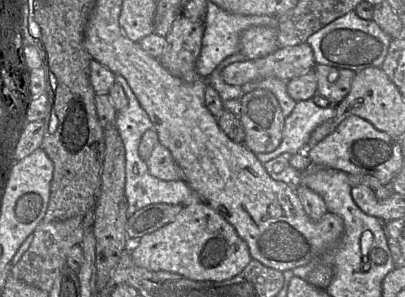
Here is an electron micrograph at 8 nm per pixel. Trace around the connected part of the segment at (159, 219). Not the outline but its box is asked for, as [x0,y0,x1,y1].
[126,203,183,239]

